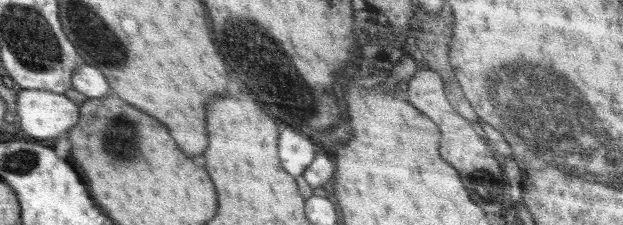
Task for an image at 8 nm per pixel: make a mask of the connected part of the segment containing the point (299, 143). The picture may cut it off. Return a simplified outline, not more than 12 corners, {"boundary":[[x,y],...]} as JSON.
{"boundary":[[285,128],[279,158],[285,172],[301,176],[316,155],[311,139]]}

